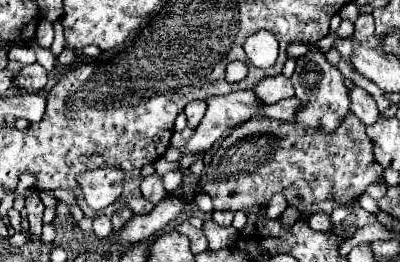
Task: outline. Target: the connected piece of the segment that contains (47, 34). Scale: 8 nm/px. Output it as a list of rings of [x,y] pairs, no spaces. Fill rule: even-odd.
[[[46,19],[40,21],[40,25],[36,29],[36,41],[38,41],[40,47],[50,49],[50,45],[54,41],[54,31],[52,31],[52,23],[50,21],[46,21]]]

